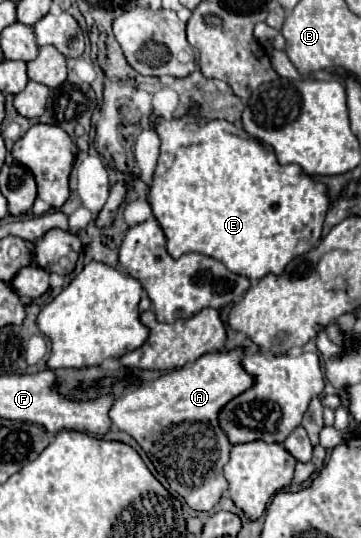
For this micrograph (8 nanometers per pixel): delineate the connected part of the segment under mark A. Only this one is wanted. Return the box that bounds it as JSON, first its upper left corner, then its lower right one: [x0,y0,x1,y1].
[109,348,253,512]

